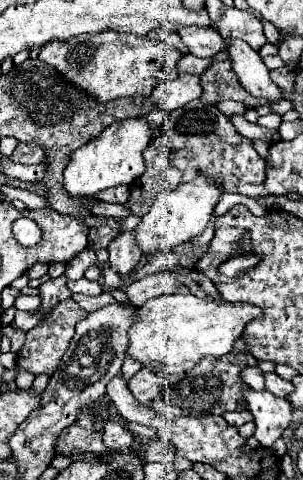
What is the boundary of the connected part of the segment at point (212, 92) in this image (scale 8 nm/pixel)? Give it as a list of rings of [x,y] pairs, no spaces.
[[[219,61],[213,63],[207,71],[201,75],[201,85],[203,85],[203,101],[207,103],[219,103],[219,101],[239,101],[245,107],[261,107],[263,99],[255,99],[255,95],[247,95],[247,89],[239,85],[235,79],[229,61]]]

